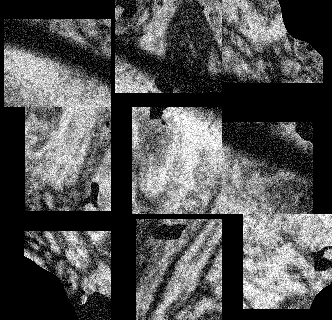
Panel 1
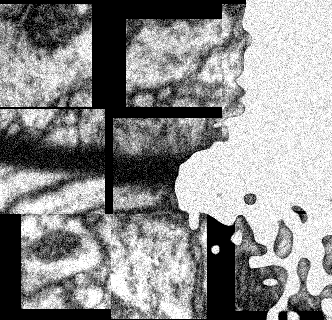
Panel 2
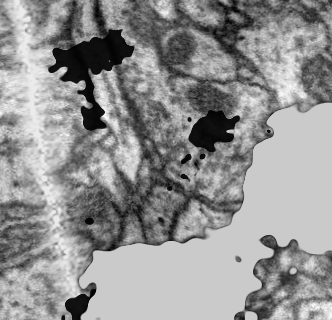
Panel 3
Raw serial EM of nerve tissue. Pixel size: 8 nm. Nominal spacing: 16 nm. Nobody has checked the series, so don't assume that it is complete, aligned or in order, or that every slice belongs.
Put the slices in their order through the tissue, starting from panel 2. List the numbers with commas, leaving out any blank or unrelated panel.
2, 3, 1

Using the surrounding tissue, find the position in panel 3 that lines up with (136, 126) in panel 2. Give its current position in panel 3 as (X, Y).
(245, 131)

